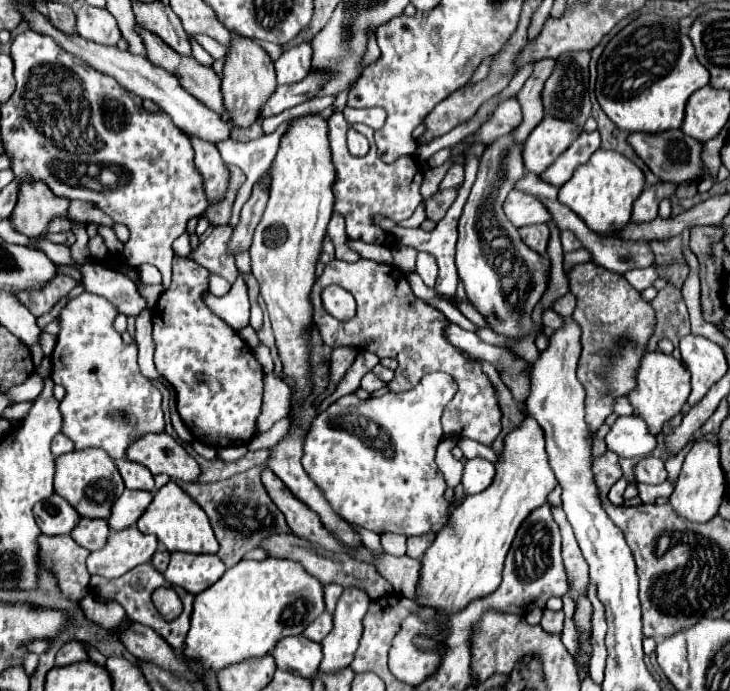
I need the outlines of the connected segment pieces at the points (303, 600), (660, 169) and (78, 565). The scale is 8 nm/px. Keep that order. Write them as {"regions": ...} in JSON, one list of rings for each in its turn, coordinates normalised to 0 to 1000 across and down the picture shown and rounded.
{"regions":[[[[366,806],[360,812],[327,812],[322,821],[308,826],[297,847],[289,847],[267,864],[262,910],[253,925],[253,951],[273,957],[278,965],[286,965],[292,971],[303,971],[305,965],[327,959],[333,954],[371,945],[382,925],[393,919],[412,919],[421,904],[442,884],[442,847],[437,838],[423,832],[412,815],[377,806]]],[[[933,187],[895,192],[895,195],[892,192],[864,192],[862,207],[873,219],[873,224],[886,236],[886,242],[911,265],[958,262],[963,256],[963,233],[960,233],[963,207],[938,195]]],[[[56,774],[53,777],[53,806],[56,806],[56,818],[62,823],[70,823],[78,838],[81,838],[81,849],[84,855],[97,867],[97,870],[108,870],[119,852],[122,852],[122,826],[116,821],[116,809],[119,809],[122,797],[114,795],[111,789],[105,789],[97,774],[78,774],[78,777],[67,777],[67,774]]]]}

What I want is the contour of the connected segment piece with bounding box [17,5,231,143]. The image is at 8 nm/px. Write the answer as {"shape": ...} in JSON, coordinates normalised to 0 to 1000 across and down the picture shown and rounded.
{"shape":[[[23,7],[26,16],[32,19],[34,30],[40,33],[40,39],[51,48],[59,48],[59,51],[67,51],[73,54],[86,71],[92,71],[95,77],[111,82],[116,91],[122,91],[125,97],[136,100],[138,106],[147,106],[152,111],[158,111],[171,129],[177,129],[182,137],[193,140],[193,143],[207,143],[210,149],[215,149],[215,155],[221,161],[226,161],[237,178],[253,190],[253,192],[262,192],[262,195],[270,195],[286,207],[297,207],[297,204],[305,204],[314,198],[314,190],[316,190],[316,181],[311,181],[308,175],[303,175],[303,169],[284,158],[275,146],[267,146],[264,137],[259,137],[242,117],[242,111],[237,111],[234,106],[229,106],[226,100],[221,97],[212,97],[201,82],[188,82],[188,80],[179,80],[177,74],[163,74],[160,68],[147,68],[147,65],[136,65],[136,62],[127,62],[127,59],[119,59],[108,51],[100,51],[100,54],[89,54],[84,45],[78,45],[56,19],[45,16],[42,10],[37,7]]]}

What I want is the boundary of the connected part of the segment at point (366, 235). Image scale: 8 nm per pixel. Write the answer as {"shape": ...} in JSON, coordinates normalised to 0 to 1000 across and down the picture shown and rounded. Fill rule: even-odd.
{"shape":[[[459,164],[451,169],[451,207],[453,207],[453,224],[456,224],[456,239],[462,245],[462,265],[459,265],[459,305],[464,305],[473,314],[473,337],[478,346],[484,349],[500,349],[500,352],[519,352],[519,355],[530,355],[538,357],[541,355],[541,343],[527,337],[522,329],[511,326],[511,314],[514,311],[527,311],[533,317],[552,320],[560,317],[568,305],[568,300],[577,294],[577,262],[579,262],[579,250],[574,245],[574,239],[568,236],[566,227],[549,227],[541,236],[526,236],[516,227],[516,213],[511,204],[511,187],[503,181],[478,181],[467,164]],[[484,184],[486,190],[497,192],[505,207],[508,216],[500,227],[484,227],[475,219],[475,187]]]}

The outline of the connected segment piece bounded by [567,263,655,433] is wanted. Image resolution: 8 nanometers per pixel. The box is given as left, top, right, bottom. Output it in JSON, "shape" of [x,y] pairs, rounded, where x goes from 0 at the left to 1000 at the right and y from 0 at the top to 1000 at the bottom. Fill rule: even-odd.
{"shape":[[[812,381],[788,384],[777,395],[782,424],[790,430],[785,462],[796,473],[796,517],[790,528],[790,546],[804,566],[801,595],[810,627],[815,627],[829,606],[840,598],[845,575],[856,575],[870,560],[873,528],[884,511],[889,488],[897,479],[897,447],[870,421],[853,398],[823,389]],[[858,489],[853,498],[847,491]]]}

